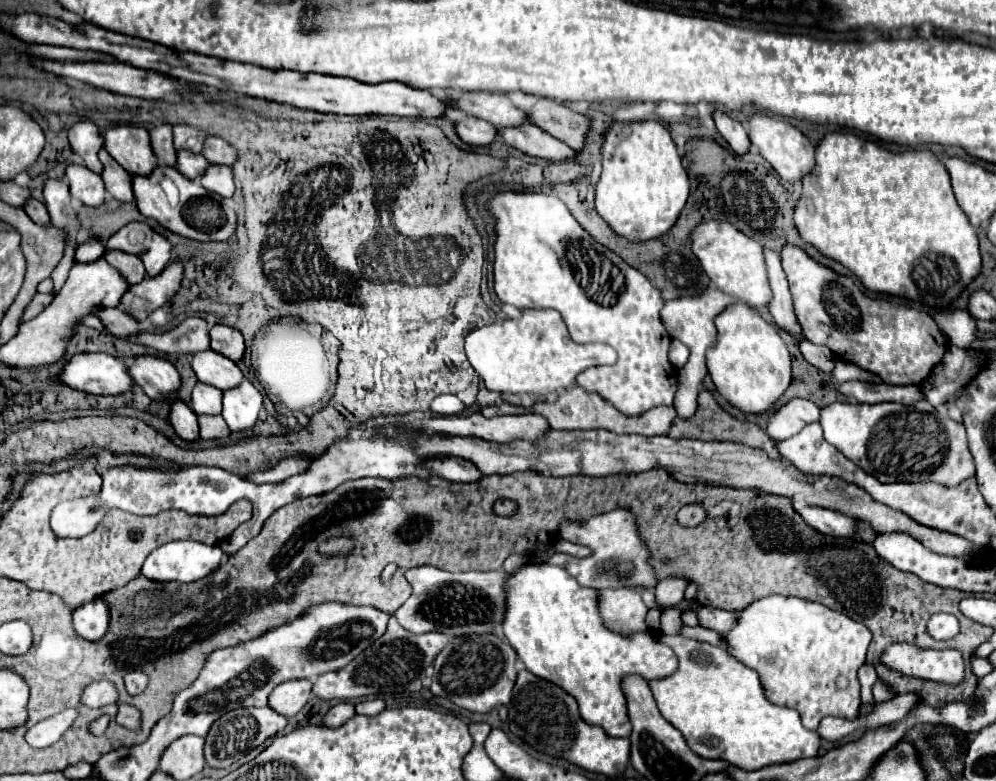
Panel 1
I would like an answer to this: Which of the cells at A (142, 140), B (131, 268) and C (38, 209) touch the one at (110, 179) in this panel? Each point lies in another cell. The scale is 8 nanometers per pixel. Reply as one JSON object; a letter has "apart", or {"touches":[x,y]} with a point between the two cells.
{"A":{"touches":[116,160]},"B":"apart","C":"apart"}

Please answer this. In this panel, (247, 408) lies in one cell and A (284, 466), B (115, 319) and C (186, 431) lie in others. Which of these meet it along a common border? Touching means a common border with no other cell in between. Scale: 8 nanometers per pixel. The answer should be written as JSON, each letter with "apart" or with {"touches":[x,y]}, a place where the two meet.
{"A":"apart","B":"apart","C":"apart"}

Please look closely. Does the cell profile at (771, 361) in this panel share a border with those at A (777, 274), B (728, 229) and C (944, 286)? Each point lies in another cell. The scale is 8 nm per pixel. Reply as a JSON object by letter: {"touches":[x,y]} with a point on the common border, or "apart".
{"A":{"touches":[774,324]},"B":{"touches":[749,304]},"C":"apart"}

